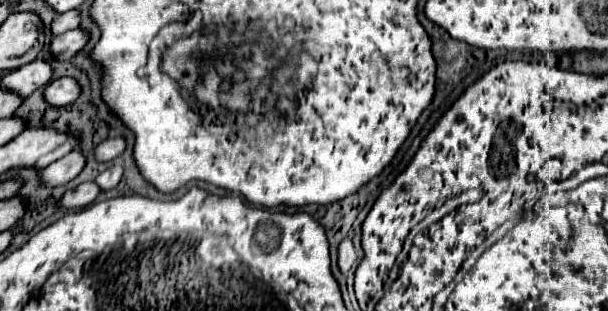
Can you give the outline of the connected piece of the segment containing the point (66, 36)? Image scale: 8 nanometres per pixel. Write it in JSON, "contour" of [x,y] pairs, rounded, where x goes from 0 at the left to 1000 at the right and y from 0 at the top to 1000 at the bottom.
{"contour":[[[123,93],[123,100],[113,100],[113,106],[104,106],[104,113],[90,119],[84,132],[84,177],[87,177],[87,190],[94,190],[94,196],[117,190],[127,164],[133,164],[140,151],[143,125],[146,119],[133,93]]]}

